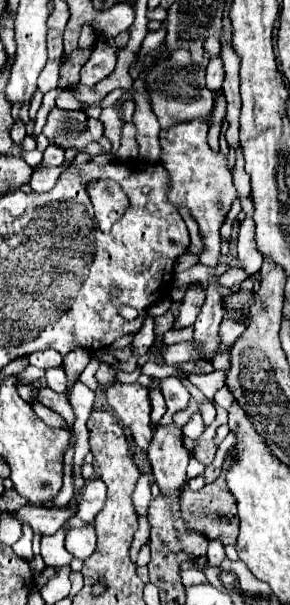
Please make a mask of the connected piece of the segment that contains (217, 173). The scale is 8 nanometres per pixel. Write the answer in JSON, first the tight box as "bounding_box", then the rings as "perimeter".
{"bounding_box":[159,119,239,267],"perimeter":[[[205,119],[185,121],[173,125],[169,129],[161,129],[159,143],[161,155],[159,163],[169,173],[169,191],[167,201],[175,207],[189,209],[189,215],[199,225],[199,233],[205,243],[205,251],[199,257],[199,263],[215,267],[219,263],[219,247],[221,237],[219,229],[235,201],[239,201],[239,193],[233,185],[233,167],[229,167],[227,157],[221,151],[213,151],[207,143],[207,129],[209,123]]]}

